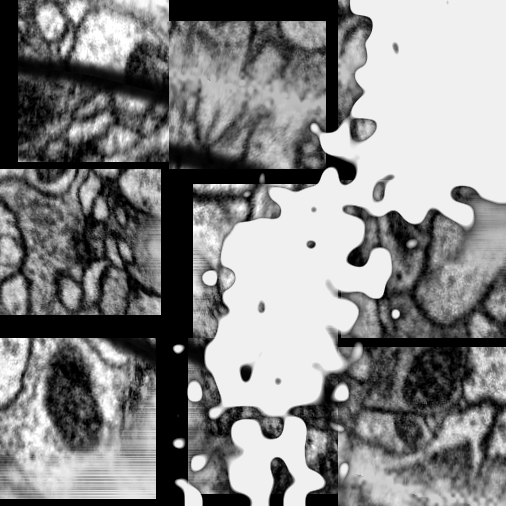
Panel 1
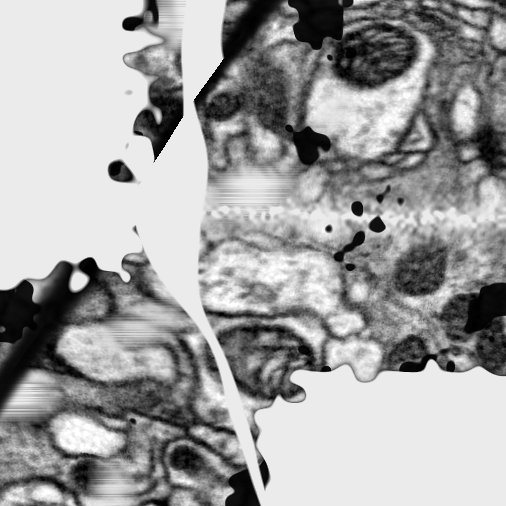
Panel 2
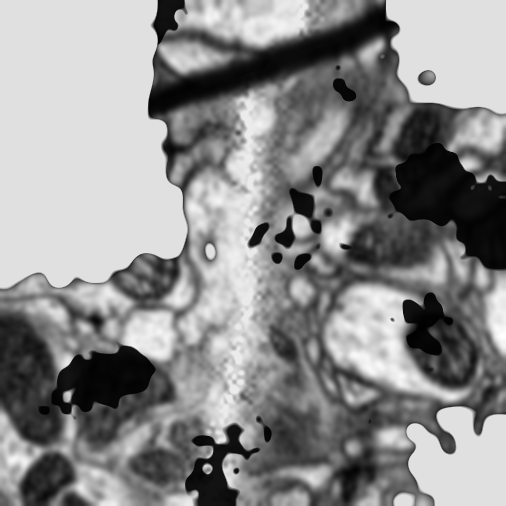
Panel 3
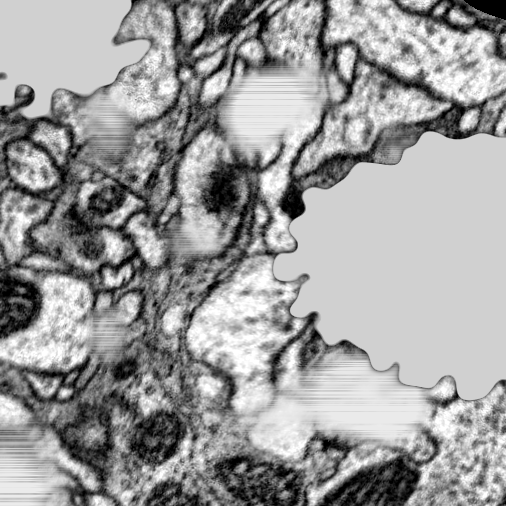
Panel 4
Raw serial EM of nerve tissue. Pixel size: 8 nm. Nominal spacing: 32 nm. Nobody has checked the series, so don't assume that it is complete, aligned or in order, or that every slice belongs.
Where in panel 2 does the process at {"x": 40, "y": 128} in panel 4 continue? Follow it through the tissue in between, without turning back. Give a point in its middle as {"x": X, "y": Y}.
{"x": 272, "y": 82}

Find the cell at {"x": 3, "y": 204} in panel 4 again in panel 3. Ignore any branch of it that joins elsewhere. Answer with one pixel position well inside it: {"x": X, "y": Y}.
{"x": 458, "y": 247}

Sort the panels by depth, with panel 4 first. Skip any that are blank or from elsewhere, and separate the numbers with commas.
4, 2, 3, 1

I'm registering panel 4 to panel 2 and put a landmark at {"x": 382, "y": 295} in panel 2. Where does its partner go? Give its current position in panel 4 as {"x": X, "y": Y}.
{"x": 194, "y": 413}

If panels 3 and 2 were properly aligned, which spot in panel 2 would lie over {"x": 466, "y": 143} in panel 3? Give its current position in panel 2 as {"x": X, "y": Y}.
{"x": 175, "y": 63}

